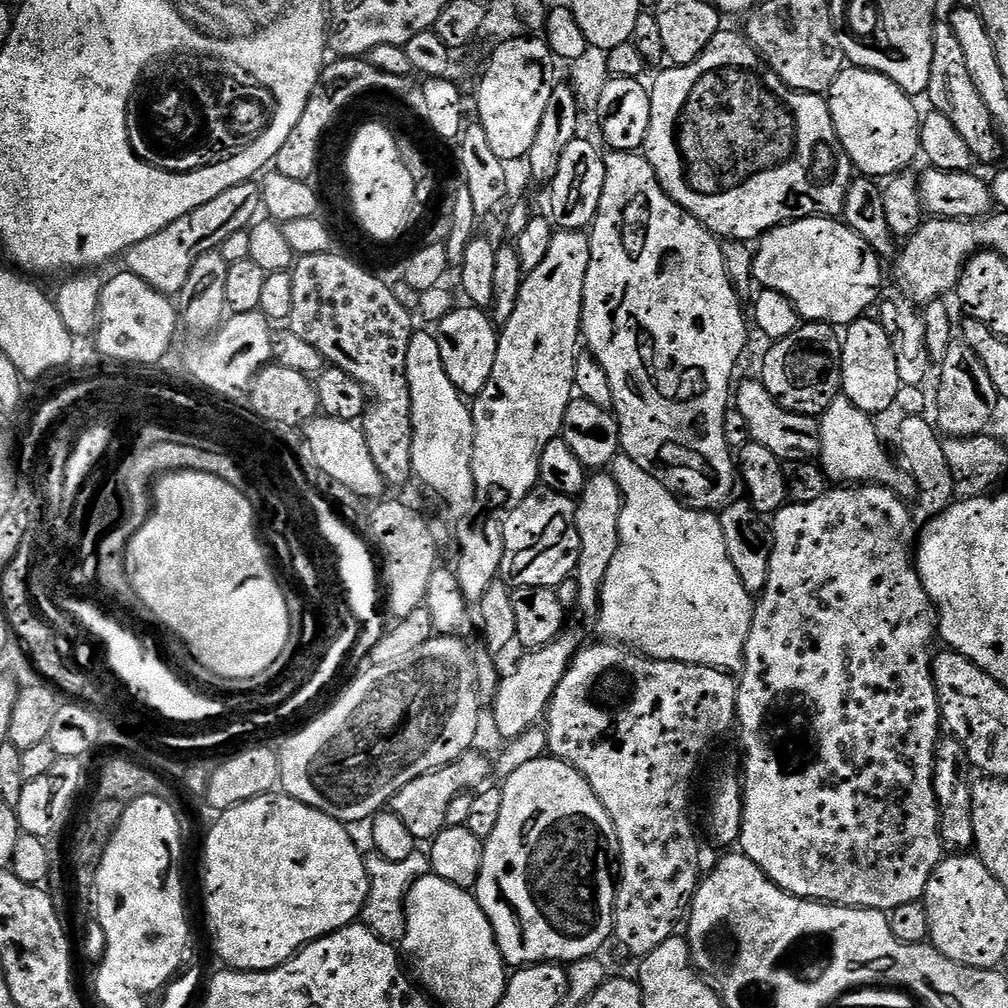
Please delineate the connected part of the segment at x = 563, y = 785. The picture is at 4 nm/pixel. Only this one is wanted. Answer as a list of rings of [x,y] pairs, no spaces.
[[[541,758],[534,762],[526,762],[526,766],[518,766],[510,778],[502,782],[502,811],[498,813],[498,822],[494,825],[494,834],[484,841],[484,857],[482,858],[482,870],[474,889],[476,900],[482,906],[486,918],[492,923],[492,929],[496,935],[496,944],[500,947],[500,953],[504,955],[505,965],[513,969],[525,967],[530,964],[546,964],[559,962],[565,966],[571,965],[573,960],[586,960],[597,955],[596,952],[607,940],[614,936],[616,923],[616,885],[617,877],[614,875],[614,865],[620,854],[618,846],[618,834],[614,830],[614,822],[610,814],[606,814],[606,806],[598,802],[598,794],[590,790],[590,782],[574,770],[566,762],[555,758]]]

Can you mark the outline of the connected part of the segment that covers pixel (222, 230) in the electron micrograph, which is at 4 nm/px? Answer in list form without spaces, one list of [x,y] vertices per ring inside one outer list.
[[[259,183],[239,184],[226,194],[218,194],[214,202],[206,202],[206,206],[198,206],[193,212],[187,212],[178,222],[170,222],[166,230],[146,238],[138,246],[134,246],[126,254],[127,271],[133,272],[142,282],[154,286],[154,290],[164,295],[175,297],[184,292],[186,278],[190,278],[190,270],[197,256],[217,251],[230,234],[245,231],[261,215],[262,188]]]

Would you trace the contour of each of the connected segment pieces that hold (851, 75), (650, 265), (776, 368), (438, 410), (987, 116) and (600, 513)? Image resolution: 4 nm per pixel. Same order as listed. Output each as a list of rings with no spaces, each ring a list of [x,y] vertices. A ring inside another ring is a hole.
[[[846,66],[834,78],[826,93],[828,109],[834,122],[834,130],[842,142],[848,157],[852,159],[853,169],[868,178],[891,178],[907,169],[915,156],[921,155],[920,121],[921,113],[916,113],[917,101],[907,96],[890,78],[865,68]]]
[[[609,151],[604,156],[604,165],[607,166],[606,182],[602,186],[602,198],[598,202],[598,214],[590,225],[590,239],[592,241],[592,257],[590,258],[590,270],[586,270],[586,286],[582,294],[582,318],[580,319],[580,327],[582,329],[582,340],[586,345],[587,351],[591,352],[593,358],[600,363],[602,370],[606,370],[606,378],[610,378],[610,390],[612,391],[612,408],[618,423],[620,423],[620,447],[623,455],[629,456],[634,462],[638,462],[638,466],[642,466],[642,470],[646,470],[646,474],[650,474],[654,478],[658,478],[658,482],[662,482],[662,486],[666,486],[666,490],[670,490],[676,497],[685,501],[690,508],[698,508],[701,510],[719,510],[733,499],[732,491],[738,488],[738,464],[734,459],[733,449],[729,448],[726,438],[724,437],[724,414],[730,408],[730,393],[734,388],[734,379],[732,380],[732,371],[736,368],[736,363],[740,360],[740,355],[744,352],[744,347],[748,344],[748,324],[750,328],[750,320],[744,317],[745,305],[742,303],[740,296],[736,293],[735,286],[731,284],[730,278],[727,276],[726,262],[723,260],[722,250],[720,249],[721,241],[713,236],[703,224],[698,223],[690,213],[682,206],[678,206],[666,194],[666,190],[662,190],[662,186],[658,182],[658,178],[654,174],[654,170],[650,166],[648,157],[643,154],[634,152],[613,152]]]
[[[801,323],[786,338],[775,341],[764,356],[764,369],[758,372],[766,390],[776,403],[794,414],[824,415],[824,411],[841,395],[842,340],[837,329],[830,324]]]
[[[420,330],[413,331],[412,337],[410,338],[410,347],[406,350],[406,378],[408,379],[408,389],[410,390],[410,398],[412,399],[412,471],[414,473],[415,479],[421,480],[438,499],[444,504],[449,504],[452,508],[464,508],[460,510],[468,510],[473,507],[476,498],[476,483],[474,482],[474,470],[472,469],[472,459],[474,458],[474,422],[472,421],[472,410],[469,401],[457,390],[454,386],[454,382],[450,382],[450,374],[446,374],[446,366],[442,366],[442,353],[438,350],[438,342],[436,341],[435,335],[431,331],[420,332]]]
[[[942,22],[936,24],[934,30],[934,62],[930,62],[930,86],[926,93],[926,100],[932,103],[931,107],[946,114],[946,118],[950,118],[950,122],[954,122],[954,130],[958,130],[958,134],[962,134],[962,138],[966,141],[966,146],[970,146],[973,157],[977,161],[980,160],[996,160],[1000,156],[1000,147],[1002,141],[1000,133],[996,131],[996,124],[992,121],[990,110],[986,110],[986,102],[982,102],[982,94],[978,94],[978,90],[974,90],[974,82],[970,82],[970,74],[966,70],[966,58],[962,58],[962,45],[958,42],[957,35],[954,34],[951,23]]]
[[[600,470],[589,475],[586,486],[576,500],[576,525],[580,539],[580,557],[576,563],[574,578],[578,582],[578,608],[584,611],[589,618],[595,617],[600,610],[600,591],[606,578],[606,570],[610,570],[610,562],[614,562],[614,554],[620,545],[620,515],[624,505],[624,496],[615,478],[607,471]]]

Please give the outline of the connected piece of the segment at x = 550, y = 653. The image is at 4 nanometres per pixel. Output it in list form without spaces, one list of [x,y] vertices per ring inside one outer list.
[[[565,627],[560,635],[555,636],[546,646],[529,651],[516,664],[512,676],[505,675],[500,681],[500,688],[491,705],[492,716],[496,719],[496,728],[505,737],[505,741],[516,740],[527,728],[533,727],[536,720],[548,711],[554,690],[558,690],[558,682],[571,666],[572,659],[585,643],[584,632],[580,628]]]

